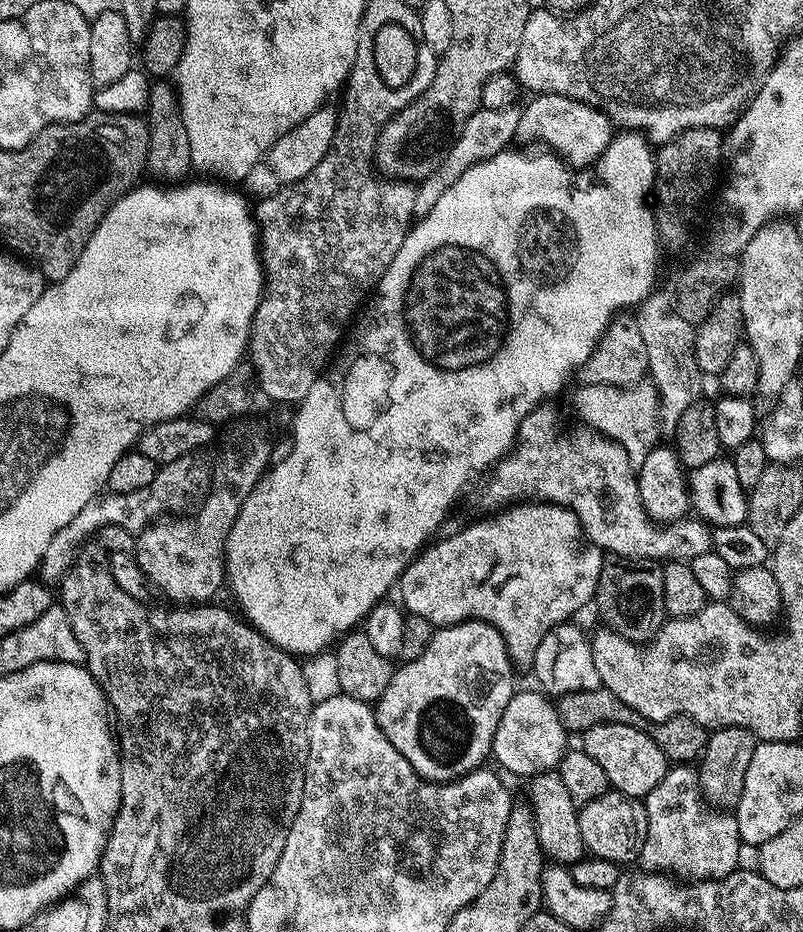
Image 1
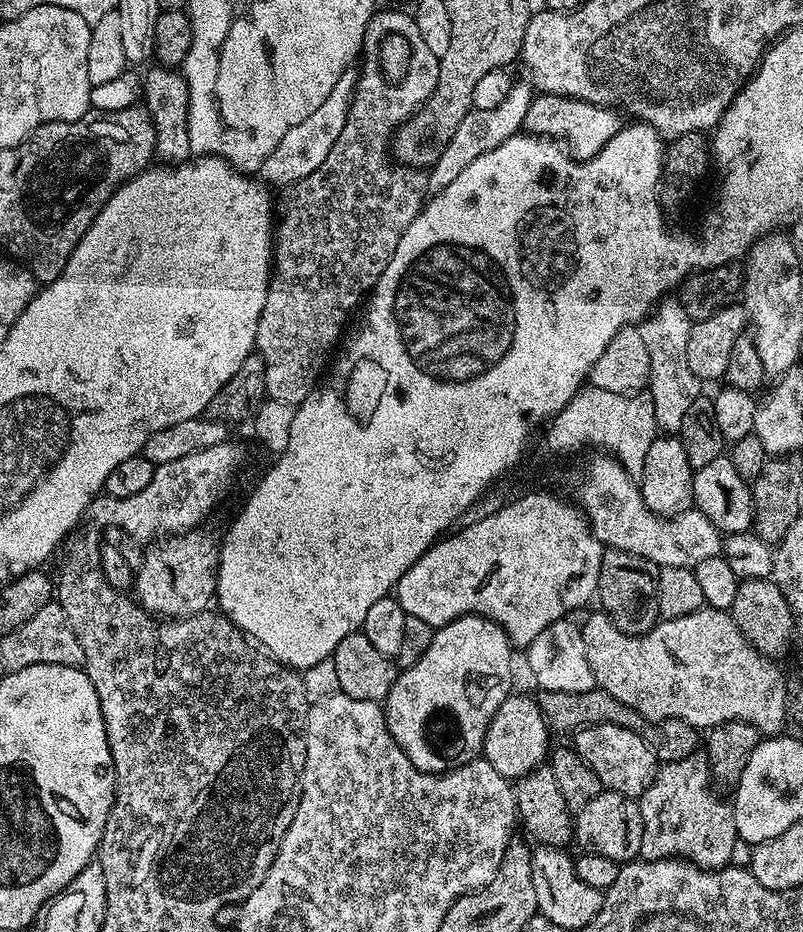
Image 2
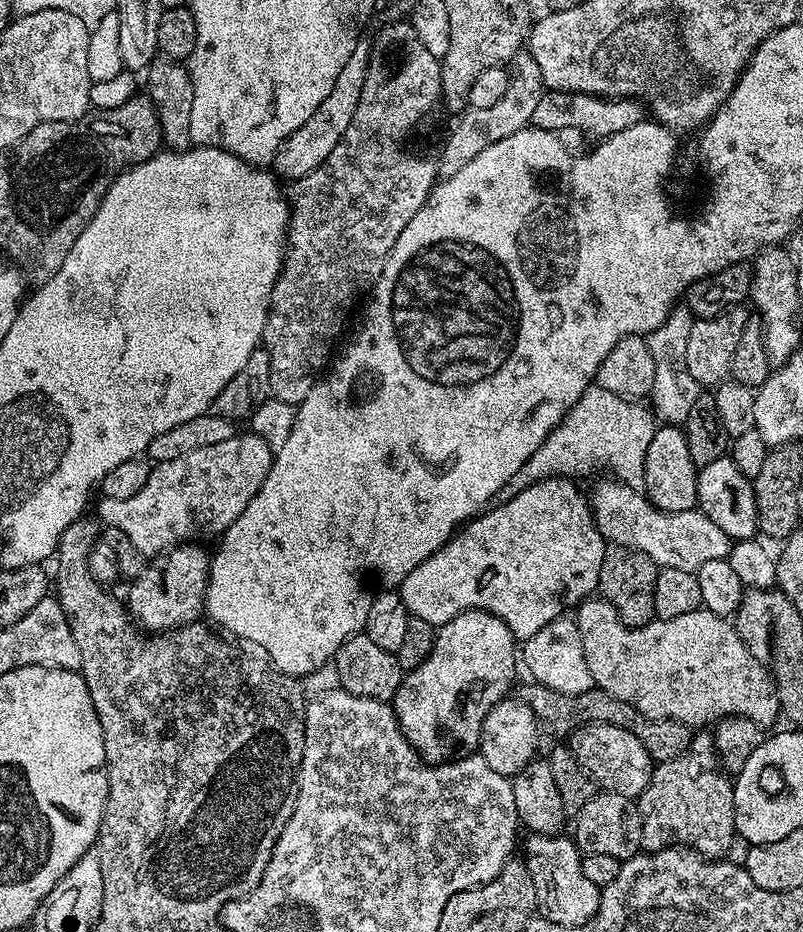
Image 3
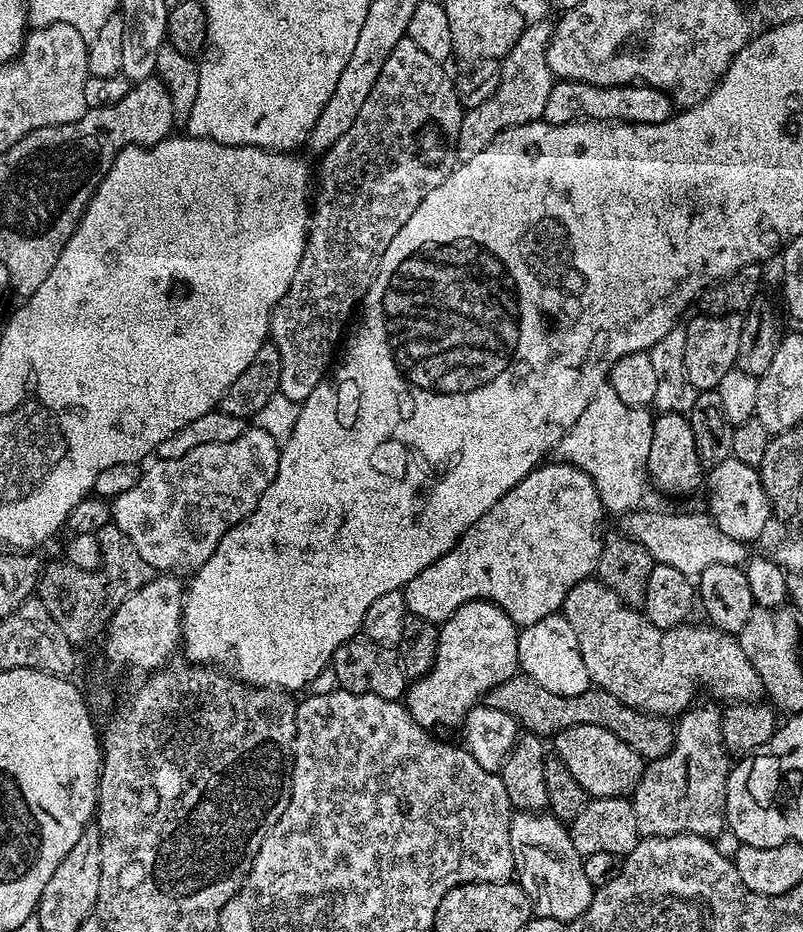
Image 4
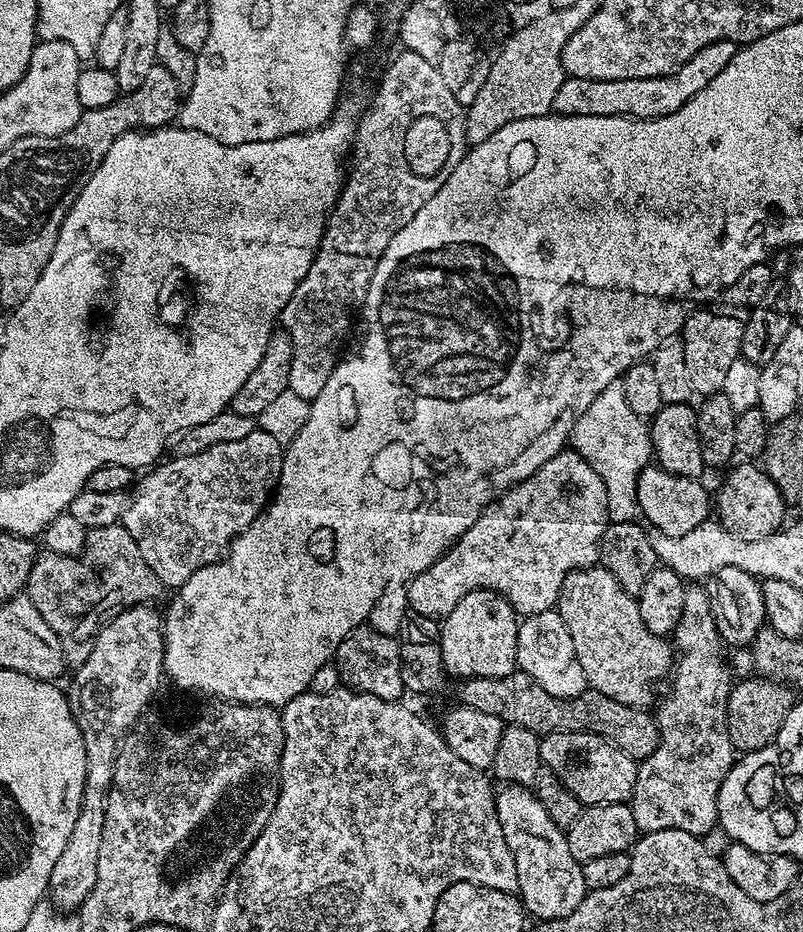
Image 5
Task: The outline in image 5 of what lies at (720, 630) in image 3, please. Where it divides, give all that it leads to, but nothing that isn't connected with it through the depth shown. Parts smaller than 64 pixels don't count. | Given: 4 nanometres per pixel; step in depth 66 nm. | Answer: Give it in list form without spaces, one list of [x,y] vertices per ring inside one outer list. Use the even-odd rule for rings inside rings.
[[[603,566],[575,568],[562,582],[555,611],[566,622],[566,630],[570,630],[574,654],[578,654],[588,688],[631,708],[648,706],[652,684],[663,676],[665,679],[674,667],[674,648],[665,637],[646,630],[637,597],[626,594],[614,574]]]

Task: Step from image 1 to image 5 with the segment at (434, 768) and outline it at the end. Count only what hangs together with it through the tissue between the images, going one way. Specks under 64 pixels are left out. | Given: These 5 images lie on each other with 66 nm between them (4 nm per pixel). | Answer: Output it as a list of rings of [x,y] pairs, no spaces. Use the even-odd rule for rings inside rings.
[[[490,590],[466,594],[440,624],[438,643],[445,673],[449,677],[461,676],[467,682],[475,682],[478,678],[502,678],[517,671],[519,629],[516,612],[506,598]]]

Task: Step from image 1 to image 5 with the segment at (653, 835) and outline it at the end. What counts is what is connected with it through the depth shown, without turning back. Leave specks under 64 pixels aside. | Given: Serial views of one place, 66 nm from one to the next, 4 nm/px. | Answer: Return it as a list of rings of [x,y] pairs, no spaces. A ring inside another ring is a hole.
[[[692,582],[684,593],[686,602],[674,633],[678,659],[670,673],[672,685],[660,709],[654,712],[660,745],[654,754],[639,761],[630,807],[641,833],[686,830],[686,834],[703,838],[711,828],[717,827],[718,794],[734,763],[734,749],[726,726],[726,706],[734,675],[724,661],[726,648],[710,610],[707,587]]]

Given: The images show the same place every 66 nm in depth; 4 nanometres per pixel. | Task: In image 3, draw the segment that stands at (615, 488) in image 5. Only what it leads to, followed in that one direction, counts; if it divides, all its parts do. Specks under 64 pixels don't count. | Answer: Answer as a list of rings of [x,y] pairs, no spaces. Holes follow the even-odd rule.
[[[589,386],[578,402],[564,416],[544,439],[538,450],[531,455],[502,489],[489,500],[491,507],[510,502],[516,494],[528,486],[550,477],[580,478],[583,472],[592,472],[595,468],[609,468],[609,473],[618,477],[623,483],[639,489],[644,475],[646,450],[650,438],[654,438],[658,421],[653,416],[651,407],[634,400],[623,400],[618,394],[599,386]]]

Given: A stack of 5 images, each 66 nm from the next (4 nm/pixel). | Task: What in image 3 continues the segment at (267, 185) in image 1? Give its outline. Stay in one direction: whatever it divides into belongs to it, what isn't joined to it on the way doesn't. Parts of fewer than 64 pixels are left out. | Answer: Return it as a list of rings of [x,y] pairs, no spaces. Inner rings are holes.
[[[360,39],[354,46],[354,54],[346,58],[346,66],[342,66],[342,71],[338,73],[334,87],[330,89],[330,94],[326,94],[322,106],[318,106],[318,110],[314,110],[314,114],[310,114],[310,118],[306,118],[306,122],[302,122],[302,126],[298,126],[298,130],[294,130],[294,134],[290,134],[290,138],[282,142],[274,157],[274,172],[277,177],[288,182],[301,180],[306,174],[310,174],[310,170],[322,166],[322,162],[330,158],[330,150],[334,150],[334,146],[342,142],[342,134],[346,134],[346,126],[350,126],[350,118],[354,118],[354,110],[358,110],[358,98],[362,98],[362,86],[366,82],[371,53],[369,41]]]

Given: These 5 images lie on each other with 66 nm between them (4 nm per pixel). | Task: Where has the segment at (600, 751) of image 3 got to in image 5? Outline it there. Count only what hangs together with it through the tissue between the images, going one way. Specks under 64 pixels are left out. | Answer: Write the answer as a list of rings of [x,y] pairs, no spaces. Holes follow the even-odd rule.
[[[550,732],[540,741],[540,763],[558,774],[560,784],[580,800],[581,805],[623,804],[631,801],[637,761],[615,748],[605,736],[593,732]]]

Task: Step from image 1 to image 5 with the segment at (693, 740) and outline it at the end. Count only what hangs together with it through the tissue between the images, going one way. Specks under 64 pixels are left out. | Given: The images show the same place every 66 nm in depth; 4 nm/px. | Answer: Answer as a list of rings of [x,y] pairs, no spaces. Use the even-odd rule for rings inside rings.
[[[519,670],[502,678],[478,678],[471,688],[471,708],[482,710],[482,714],[494,714],[494,718],[503,720],[505,724],[526,726],[526,730],[537,734],[593,732],[605,736],[615,748],[621,748],[637,762],[654,754],[654,750],[660,745],[660,731],[651,711],[614,702],[614,698],[606,698],[606,694],[601,692],[586,690],[581,696],[563,700],[546,694],[546,690],[542,690],[542,686],[534,682],[534,678]]]

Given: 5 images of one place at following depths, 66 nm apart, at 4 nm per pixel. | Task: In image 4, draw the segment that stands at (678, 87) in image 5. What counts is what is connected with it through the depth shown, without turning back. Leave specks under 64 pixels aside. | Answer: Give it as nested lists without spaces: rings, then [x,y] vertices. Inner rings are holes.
[[[556,80],[546,98],[543,119],[550,124],[574,124],[577,122],[623,122],[625,124],[661,124],[672,119],[674,105],[663,88],[651,88],[649,84],[623,84],[622,86],[590,86],[586,82]]]

